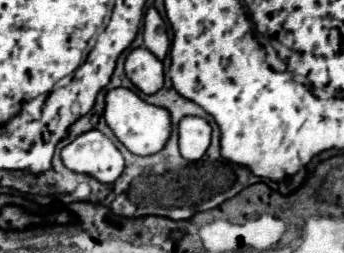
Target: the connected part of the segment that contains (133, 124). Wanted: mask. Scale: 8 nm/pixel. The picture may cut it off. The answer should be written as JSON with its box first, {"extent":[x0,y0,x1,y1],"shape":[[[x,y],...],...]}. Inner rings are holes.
{"extent":[104,88,170,156],"shape":[[[114,88],[106,92],[106,108],[104,118],[108,128],[114,132],[114,136],[132,152],[138,156],[150,156],[164,148],[168,136],[170,136],[170,114],[168,110],[160,106],[152,106],[144,102],[140,96],[136,96],[128,88]]]}

